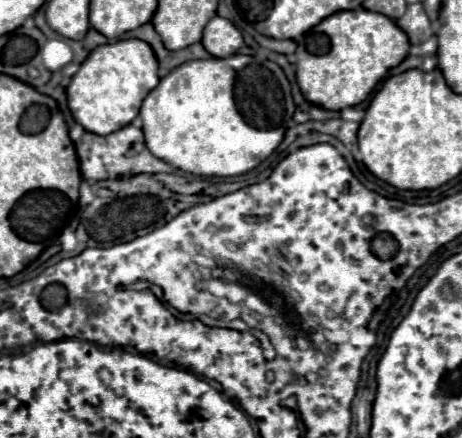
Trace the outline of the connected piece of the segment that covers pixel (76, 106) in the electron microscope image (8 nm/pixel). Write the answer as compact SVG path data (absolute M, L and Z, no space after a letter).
M131 38L103 44L87 56L79 72L71 78L67 86L69 110L87 132L107 136L131 124L131 120L139 114L141 102L157 86L157 82L157 58L147 42Z

